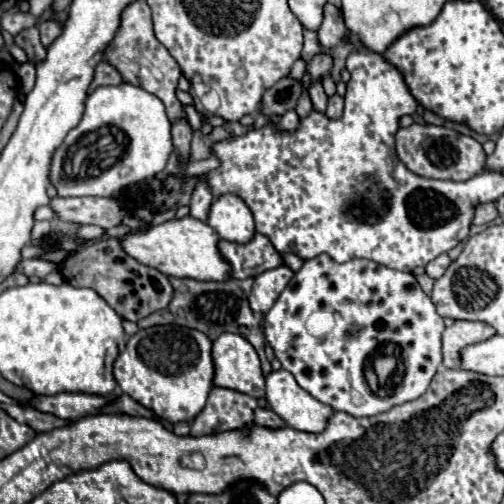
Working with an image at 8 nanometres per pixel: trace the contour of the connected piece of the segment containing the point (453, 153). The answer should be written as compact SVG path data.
M412 124L408 128L400 128L396 134L396 154L404 166L418 176L456 182L480 174L486 164L486 152L482 150L480 142L476 142L472 136L464 136L456 130L434 124Z

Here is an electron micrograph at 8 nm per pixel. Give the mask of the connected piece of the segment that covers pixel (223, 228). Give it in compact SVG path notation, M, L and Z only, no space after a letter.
M234 194L220 196L212 202L208 224L218 232L222 240L236 244L246 244L256 234L252 212L244 204L244 200Z

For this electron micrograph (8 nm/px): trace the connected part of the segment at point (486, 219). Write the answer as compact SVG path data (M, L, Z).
M494 202L480 204L480 206L476 208L474 224L490 224L490 222L492 222L496 216L498 216L498 210L496 210L496 204L494 204Z

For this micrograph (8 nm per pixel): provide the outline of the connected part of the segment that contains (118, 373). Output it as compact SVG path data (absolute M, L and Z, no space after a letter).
M176 324L138 330L134 336L130 336L126 350L116 358L114 378L122 392L130 394L156 416L172 424L192 422L204 408L214 386L212 340L200 330Z

